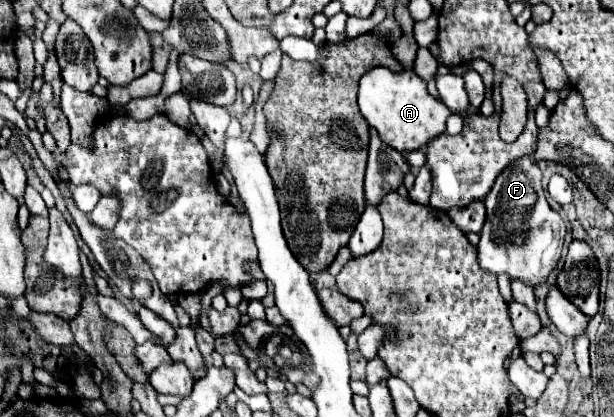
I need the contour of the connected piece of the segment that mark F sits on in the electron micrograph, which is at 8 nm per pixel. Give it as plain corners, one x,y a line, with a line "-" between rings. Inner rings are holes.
530,155
518,157
496,177
492,189
484,197
488,219
478,245
478,263
482,269
496,275
508,273
512,279
528,281
532,287
546,279
556,267
566,235
564,219
548,205
540,177
540,167

